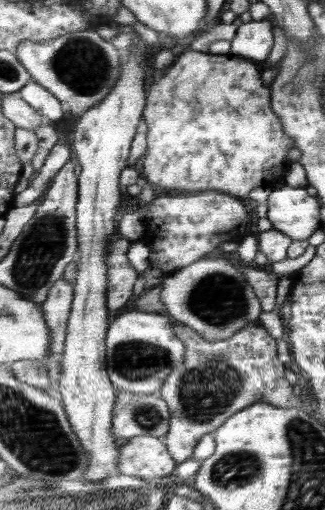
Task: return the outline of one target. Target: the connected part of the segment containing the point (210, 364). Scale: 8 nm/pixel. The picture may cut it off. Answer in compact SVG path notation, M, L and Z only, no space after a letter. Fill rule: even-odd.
M178 323L178 335L186 339L190 355L186 367L179 367L166 378L166 387L158 395L168 401L173 411L170 434L165 438L170 455L178 463L192 458L200 438L218 429L226 419L254 402L264 402L282 409L300 407L300 399L294 397L292 385L284 379L284 363L276 353L276 339L261 324L251 323L230 339L208 340L198 335L194 328Z

